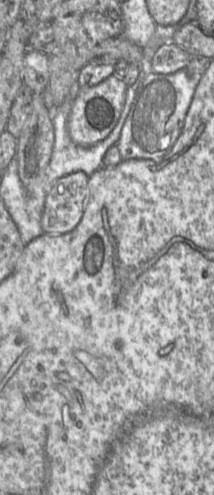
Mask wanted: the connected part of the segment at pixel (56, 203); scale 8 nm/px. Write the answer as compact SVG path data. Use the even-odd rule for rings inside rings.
M77 171L58 179L47 194L41 217L44 234L62 235L72 231L87 204L89 176Z

